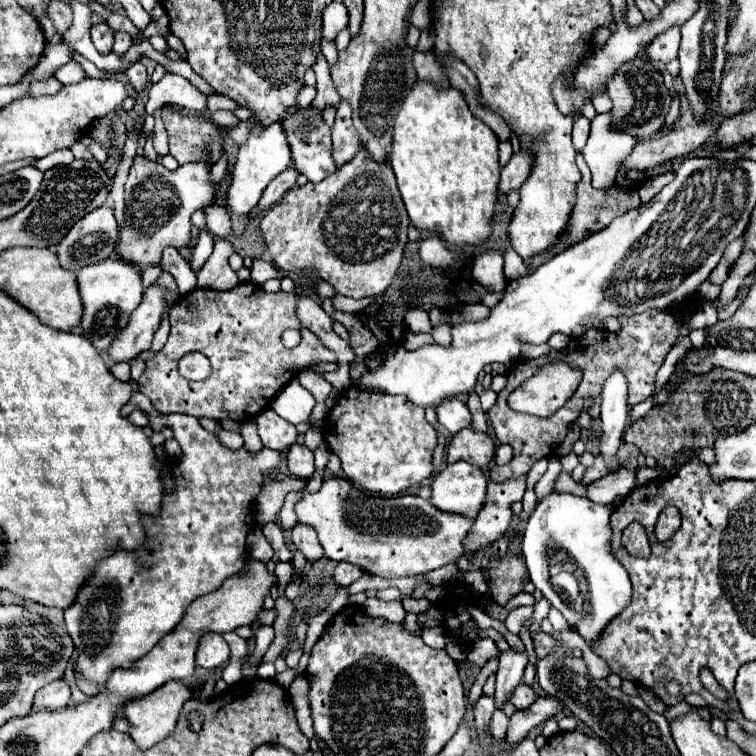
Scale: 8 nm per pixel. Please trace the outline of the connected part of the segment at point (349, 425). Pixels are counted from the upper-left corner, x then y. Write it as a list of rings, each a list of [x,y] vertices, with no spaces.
[[[347,389],[329,411],[323,435],[331,453],[341,459],[345,479],[359,489],[389,497],[419,487],[433,475],[431,455],[437,445],[437,433],[427,423],[425,409],[413,405],[407,397],[385,397],[383,393],[361,395]]]

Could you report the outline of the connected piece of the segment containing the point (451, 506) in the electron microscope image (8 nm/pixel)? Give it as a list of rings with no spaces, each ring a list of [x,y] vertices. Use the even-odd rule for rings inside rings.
[[[467,461],[451,463],[443,467],[431,483],[431,505],[441,511],[477,517],[485,503],[487,483],[487,475],[479,467]]]

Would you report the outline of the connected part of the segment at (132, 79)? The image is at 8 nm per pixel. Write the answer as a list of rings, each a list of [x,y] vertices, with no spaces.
[[[135,61],[127,71],[125,71],[131,87],[135,91],[143,91],[145,85],[147,85],[147,71],[145,71],[145,65],[141,61]]]

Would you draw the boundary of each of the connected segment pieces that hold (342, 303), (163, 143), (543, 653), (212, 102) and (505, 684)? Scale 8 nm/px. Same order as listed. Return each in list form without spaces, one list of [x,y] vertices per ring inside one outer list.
[[[335,295],[333,300],[333,305],[337,311],[348,312],[348,313],[357,313],[364,310],[368,305],[373,303],[375,297],[365,297],[363,299],[352,299],[342,295]]]
[[[159,107],[153,116],[155,118],[155,134],[153,138],[153,145],[156,153],[159,156],[165,156],[169,153],[168,150],[168,136],[164,128],[163,122],[161,122],[162,108]]]
[[[539,631],[539,633],[533,635],[533,643],[535,643],[535,653],[537,653],[539,659],[551,655],[557,649],[557,641],[551,635],[543,633],[543,631]]]
[[[211,95],[209,97],[209,107],[211,109],[227,109],[227,111],[235,111],[239,107],[239,103],[231,101],[229,97],[225,95]]]
[[[505,651],[499,657],[499,669],[497,669],[497,687],[495,687],[495,701],[497,707],[503,709],[503,705],[511,699],[513,689],[521,683],[523,669],[527,665],[527,653],[525,651]]]

